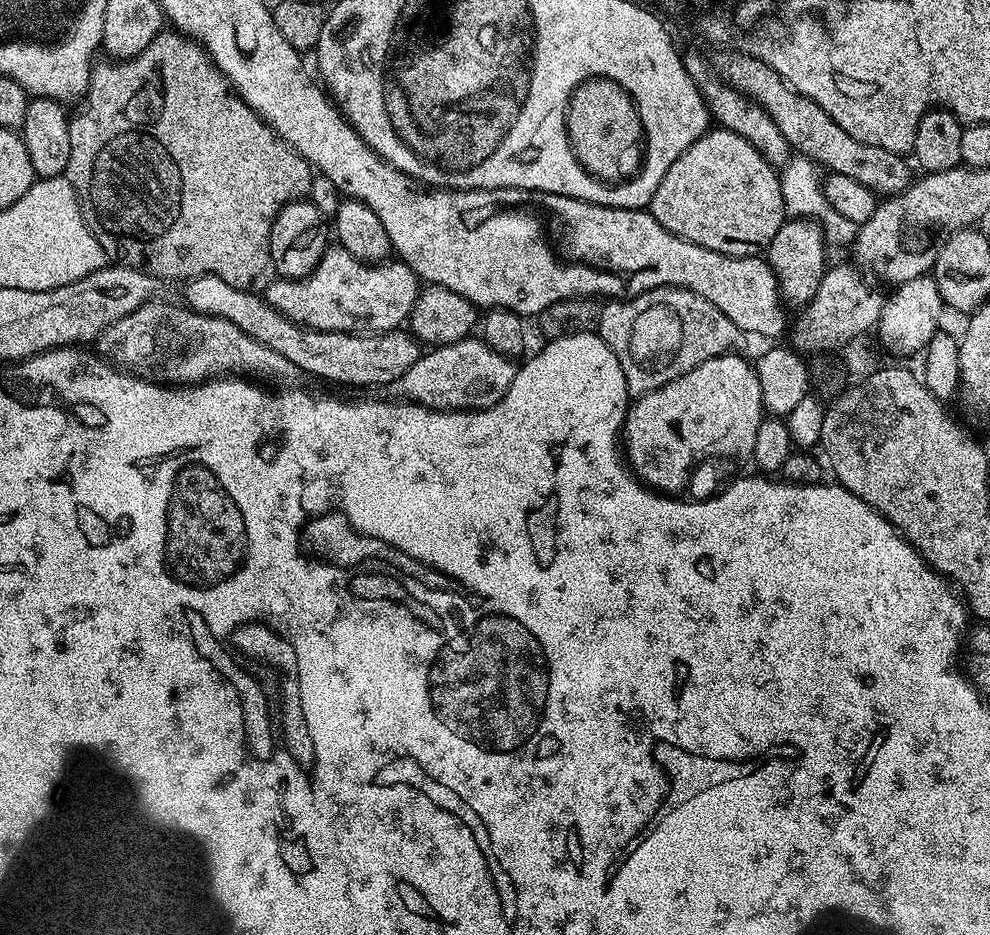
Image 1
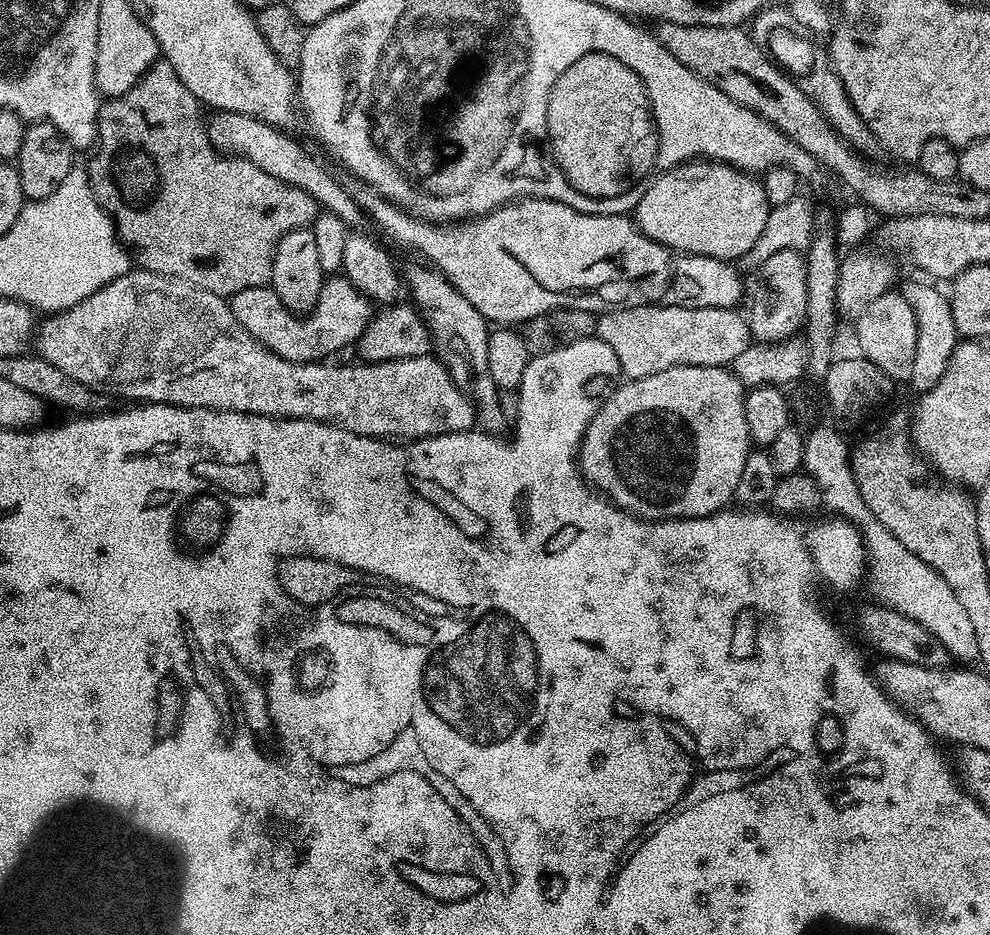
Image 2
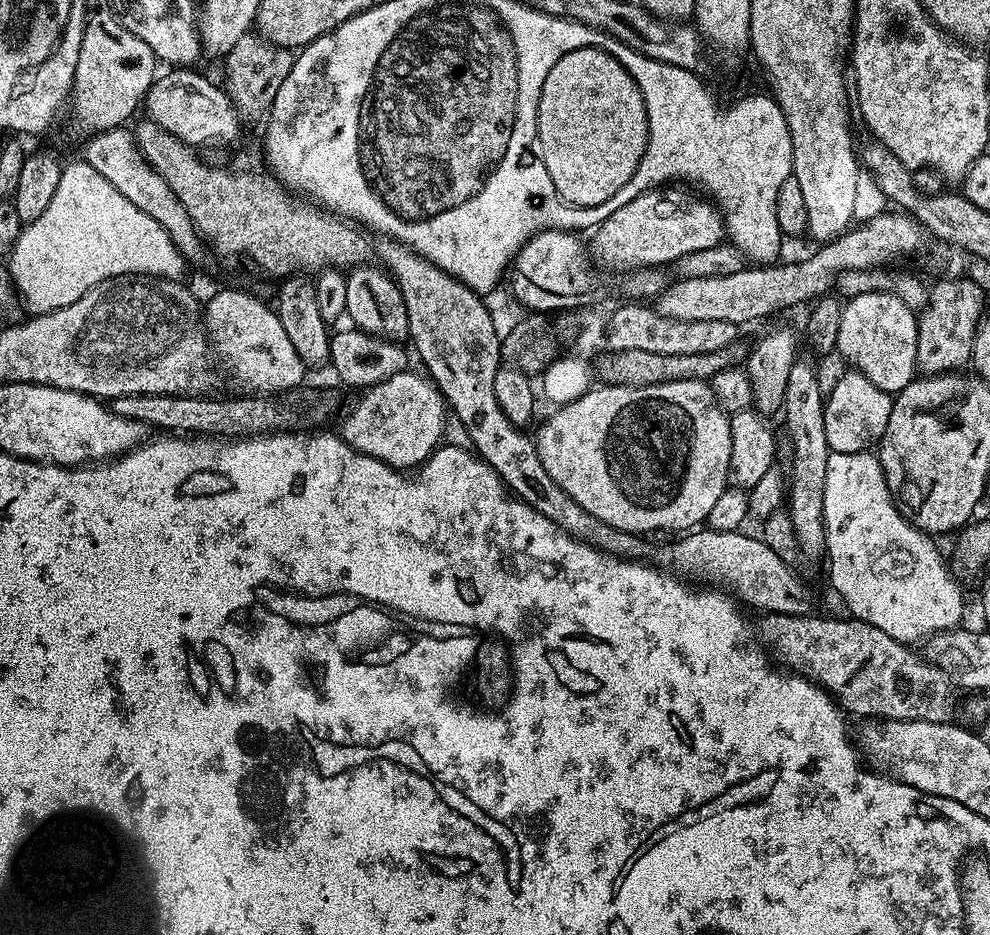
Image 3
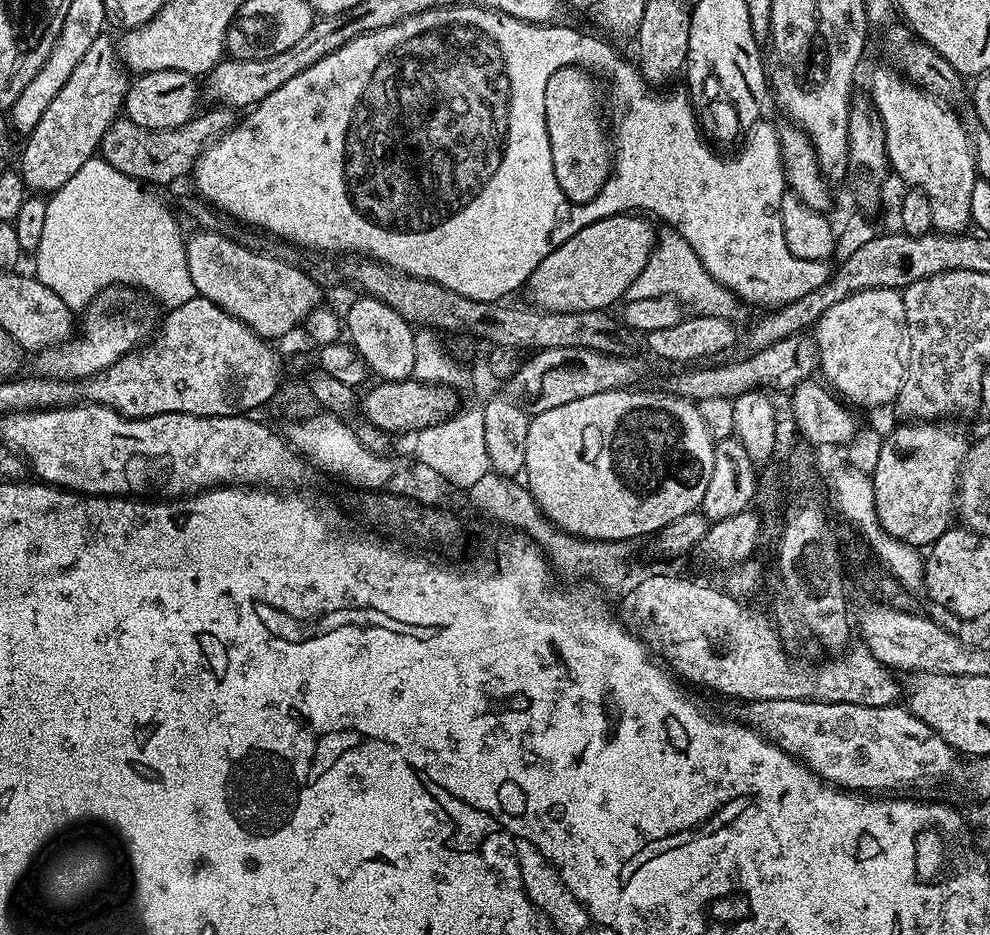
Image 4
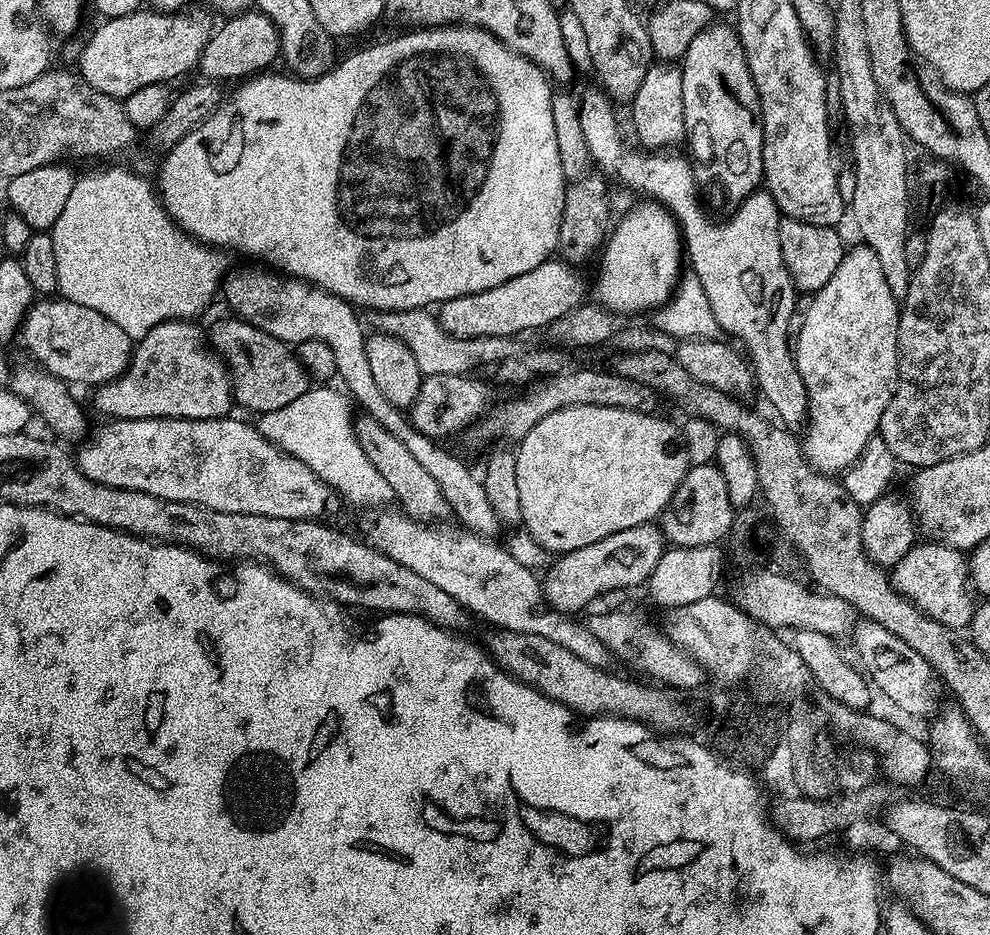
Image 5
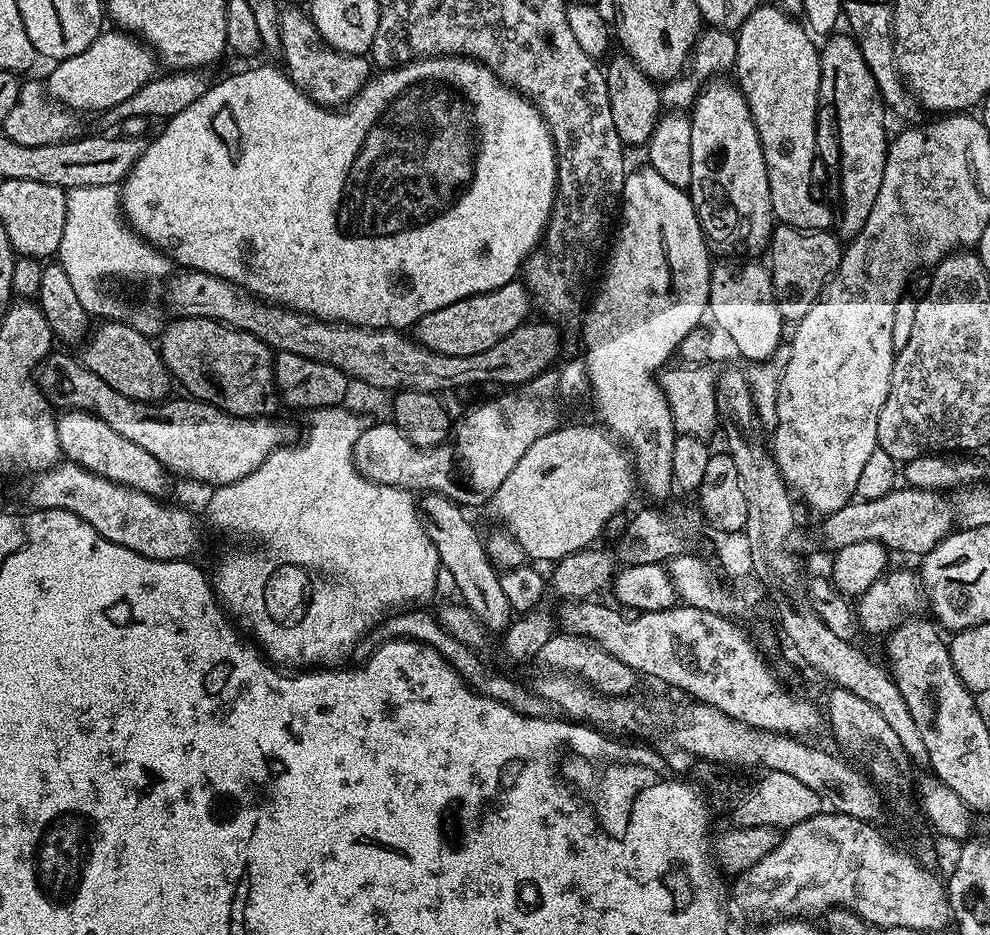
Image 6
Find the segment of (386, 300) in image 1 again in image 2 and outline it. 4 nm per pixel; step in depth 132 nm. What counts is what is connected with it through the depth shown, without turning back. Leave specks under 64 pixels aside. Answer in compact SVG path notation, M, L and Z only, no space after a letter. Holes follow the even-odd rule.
M340 274L329 275L323 281L315 306L305 316L296 315L284 306L271 286L234 294L230 297L230 307L237 322L259 344L265 344L274 354L299 364L321 361L330 352L347 344L355 345L374 317L373 301Z

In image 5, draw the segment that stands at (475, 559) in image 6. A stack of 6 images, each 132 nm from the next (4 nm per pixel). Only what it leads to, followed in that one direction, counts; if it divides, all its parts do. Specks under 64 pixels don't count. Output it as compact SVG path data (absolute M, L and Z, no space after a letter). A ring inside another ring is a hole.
M367 414L361 415L361 417L357 417L353 423L358 438L358 446L362 446L362 452L366 454L366 458L370 458L374 470L378 470L378 474L382 474L382 478L386 478L395 503L414 520L425 522L451 521L453 519L452 507L447 502L433 475L381 423Z

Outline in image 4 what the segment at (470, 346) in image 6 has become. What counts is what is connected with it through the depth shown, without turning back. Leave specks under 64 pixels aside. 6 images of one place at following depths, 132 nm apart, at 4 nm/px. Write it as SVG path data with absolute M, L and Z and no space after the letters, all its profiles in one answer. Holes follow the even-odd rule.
M621 214L595 220L590 226L578 230L574 238L562 242L562 246L558 246L550 255L542 258L542 262L538 262L526 285L526 293L533 300L529 301L541 312L599 312L611 309L615 300L620 302L625 299L627 288L641 274L650 258L658 235L651 223L653 224L651 219L640 214Z

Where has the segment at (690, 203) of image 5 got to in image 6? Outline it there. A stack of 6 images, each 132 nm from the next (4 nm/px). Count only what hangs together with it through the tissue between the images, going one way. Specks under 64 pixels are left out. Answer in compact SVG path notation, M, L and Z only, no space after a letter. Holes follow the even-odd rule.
M720 262L713 267L708 295L710 320L732 339L732 344L748 362L772 359L775 350L785 339L784 315L778 310L772 294L772 277L767 267L759 268L756 262L748 262L741 270L736 262Z

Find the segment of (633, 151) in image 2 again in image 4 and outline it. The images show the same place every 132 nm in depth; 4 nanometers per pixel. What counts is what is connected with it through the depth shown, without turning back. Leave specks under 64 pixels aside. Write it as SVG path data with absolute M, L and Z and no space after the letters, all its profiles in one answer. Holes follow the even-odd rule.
M577 65L556 70L544 81L544 128L550 142L552 172L572 204L592 201L611 172L610 140L600 120L596 88L592 83L591 75Z

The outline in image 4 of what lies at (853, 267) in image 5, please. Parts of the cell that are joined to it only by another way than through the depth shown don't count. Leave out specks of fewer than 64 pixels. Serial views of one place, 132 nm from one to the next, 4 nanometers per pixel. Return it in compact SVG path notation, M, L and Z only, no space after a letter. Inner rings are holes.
M871 288L850 294L850 298L842 298L842 302L830 306L830 310L826 310L826 314L822 314L822 318L814 326L820 355L819 375L825 376L823 379L827 387L841 401L857 409L880 408L883 404L891 405L904 381L907 331L904 297L897 289Z

